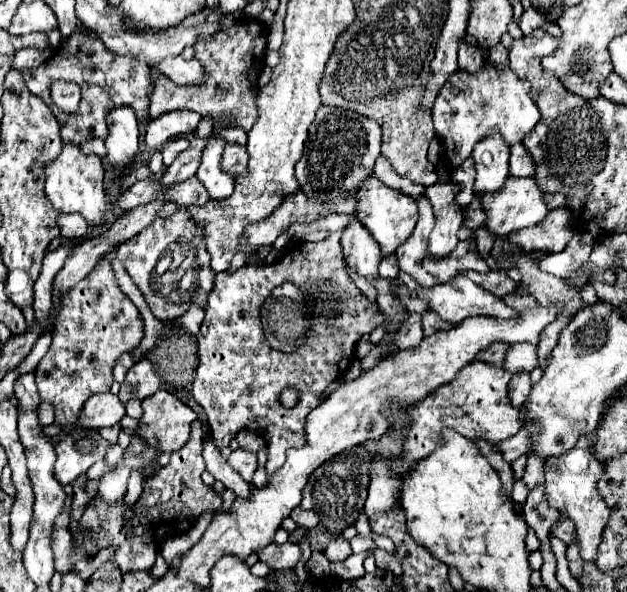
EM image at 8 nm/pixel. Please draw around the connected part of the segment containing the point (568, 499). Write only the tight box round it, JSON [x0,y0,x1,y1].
[545,436,611,562]

